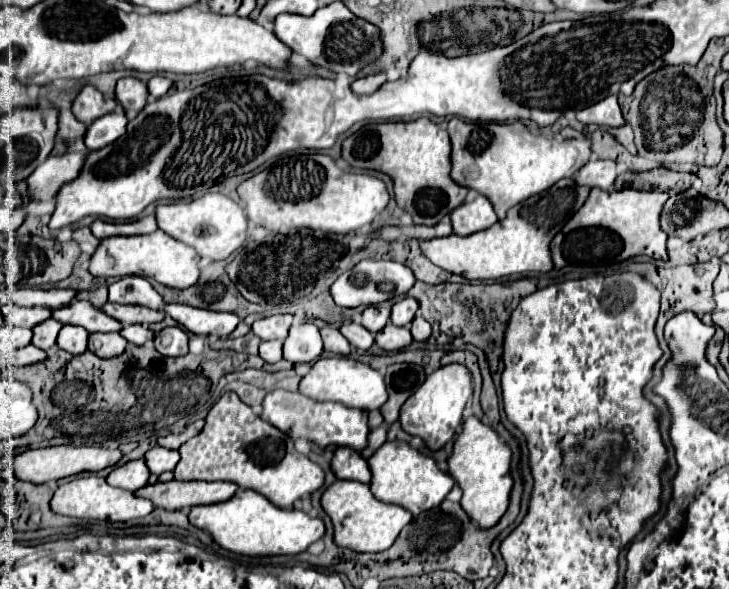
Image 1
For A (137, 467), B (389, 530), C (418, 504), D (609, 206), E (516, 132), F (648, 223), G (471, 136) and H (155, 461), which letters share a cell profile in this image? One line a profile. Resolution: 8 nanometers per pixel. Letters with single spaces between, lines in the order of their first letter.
A
B
C
D F
E G
H

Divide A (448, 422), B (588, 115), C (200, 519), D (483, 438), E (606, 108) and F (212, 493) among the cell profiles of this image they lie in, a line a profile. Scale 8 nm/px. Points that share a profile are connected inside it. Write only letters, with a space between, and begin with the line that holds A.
A
B E
C
D
F

